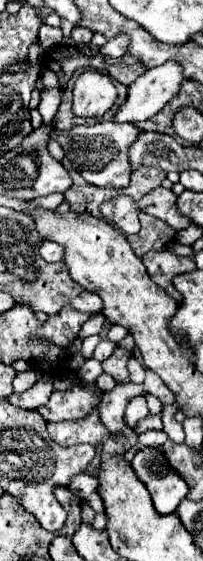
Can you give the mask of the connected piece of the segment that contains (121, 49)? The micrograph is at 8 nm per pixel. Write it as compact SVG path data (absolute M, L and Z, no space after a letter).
M114 36L100 48L100 52L104 52L104 56L110 56L110 58L120 58L128 52L128 44L130 44L128 36Z

